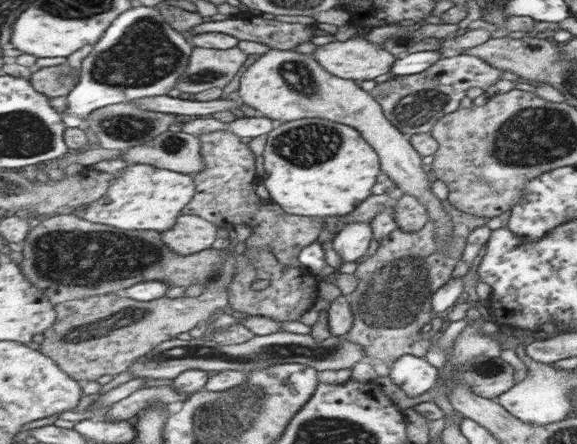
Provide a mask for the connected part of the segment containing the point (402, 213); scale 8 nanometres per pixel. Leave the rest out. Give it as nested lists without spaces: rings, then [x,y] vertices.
[[[399,194],[395,205],[390,209],[396,229],[403,232],[417,232],[427,223],[424,208],[407,194]]]

